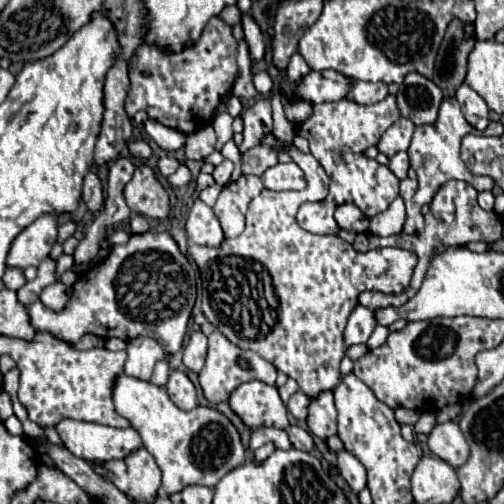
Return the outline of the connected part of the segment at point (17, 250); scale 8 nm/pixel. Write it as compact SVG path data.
M45 214L37 218L33 224L29 224L11 244L11 250L7 254L7 266L9 268L21 268L27 266L39 266L43 258L49 256L55 236L57 236L57 218L53 214Z

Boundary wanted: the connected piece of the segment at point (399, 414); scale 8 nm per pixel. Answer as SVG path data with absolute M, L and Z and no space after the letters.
M395 408L395 418L397 418L397 422L399 424L409 424L409 426L413 426L415 422L417 422L417 418L419 418L419 414L415 412L415 410L407 410L407 408Z

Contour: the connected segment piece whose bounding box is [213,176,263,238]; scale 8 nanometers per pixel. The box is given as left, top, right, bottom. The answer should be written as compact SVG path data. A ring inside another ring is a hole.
M241 176L237 182L225 186L213 206L215 216L221 222L225 238L235 238L243 232L247 204L253 196L263 190L263 182L259 176Z

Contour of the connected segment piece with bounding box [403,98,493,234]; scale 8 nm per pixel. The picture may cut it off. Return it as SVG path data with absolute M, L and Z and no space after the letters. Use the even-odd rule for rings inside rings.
M445 98L441 102L441 108L439 108L439 116L435 120L435 124L427 124L427 126L417 126L415 128L415 134L413 134L413 140L411 140L411 146L409 146L409 160L411 160L411 168L417 172L417 182L419 182L419 188L415 192L415 196L405 202L405 208L407 208L407 218L405 218L405 224L403 224L403 232L405 234L421 234L423 232L423 214L421 214L421 208L425 204L429 204L435 196L435 192L439 190L439 186L447 180L465 180L469 182L471 186L475 186L475 190L491 190L493 188L493 178L489 176L475 176L467 170L467 166L463 164L461 156L459 156L459 148L461 148L461 140L465 134L471 134L471 132L477 132L463 116L461 112L461 106L455 98Z

